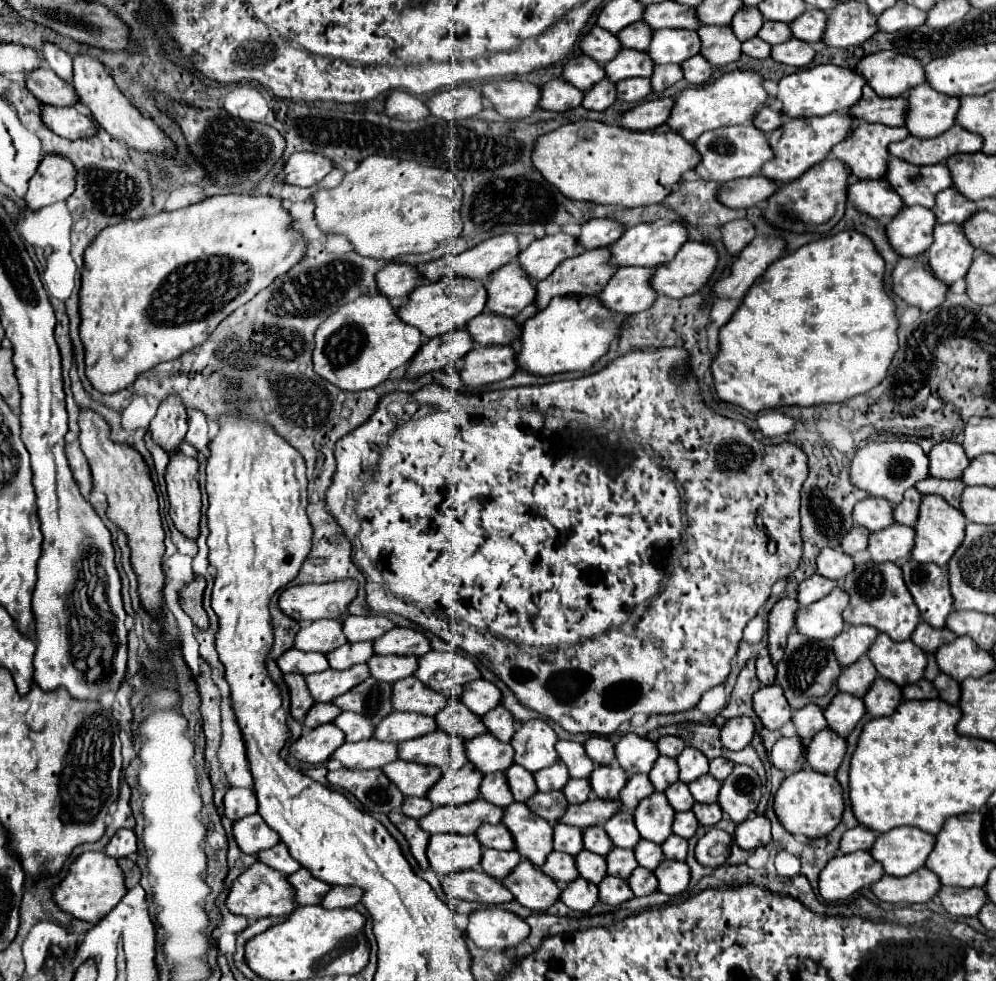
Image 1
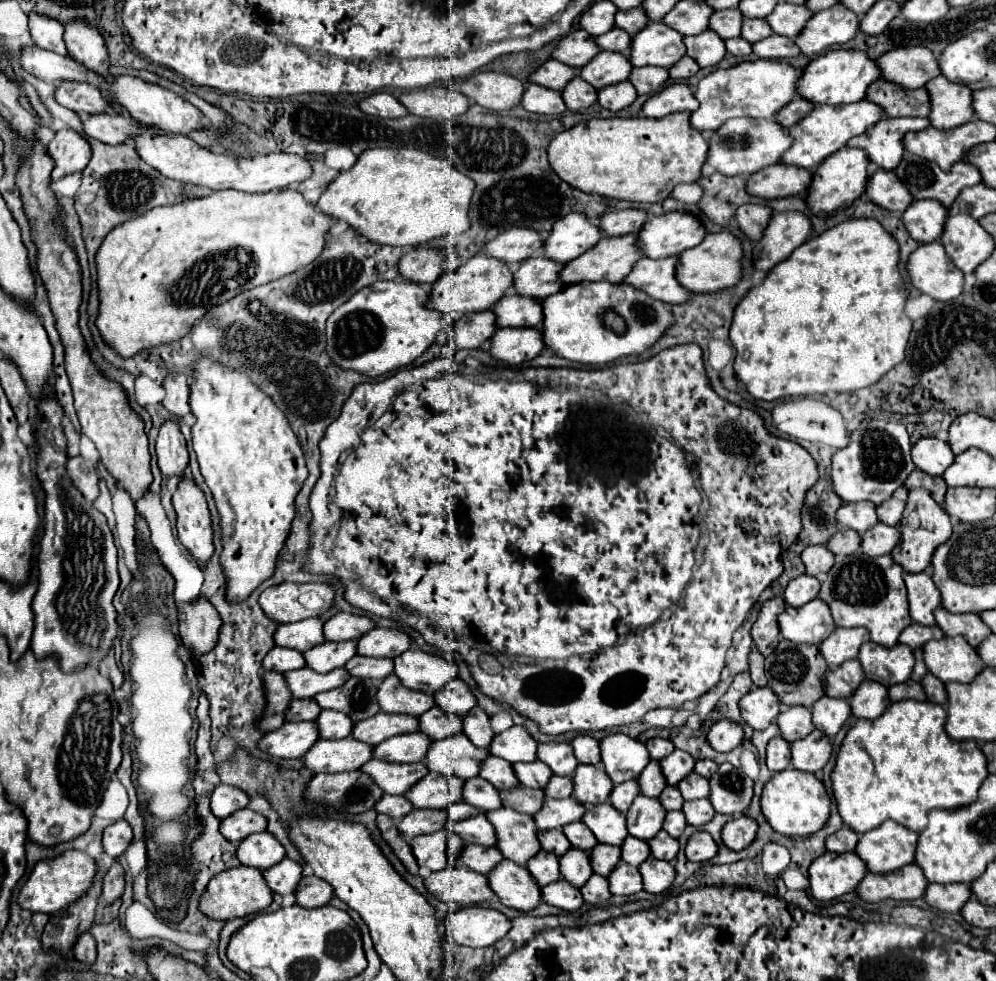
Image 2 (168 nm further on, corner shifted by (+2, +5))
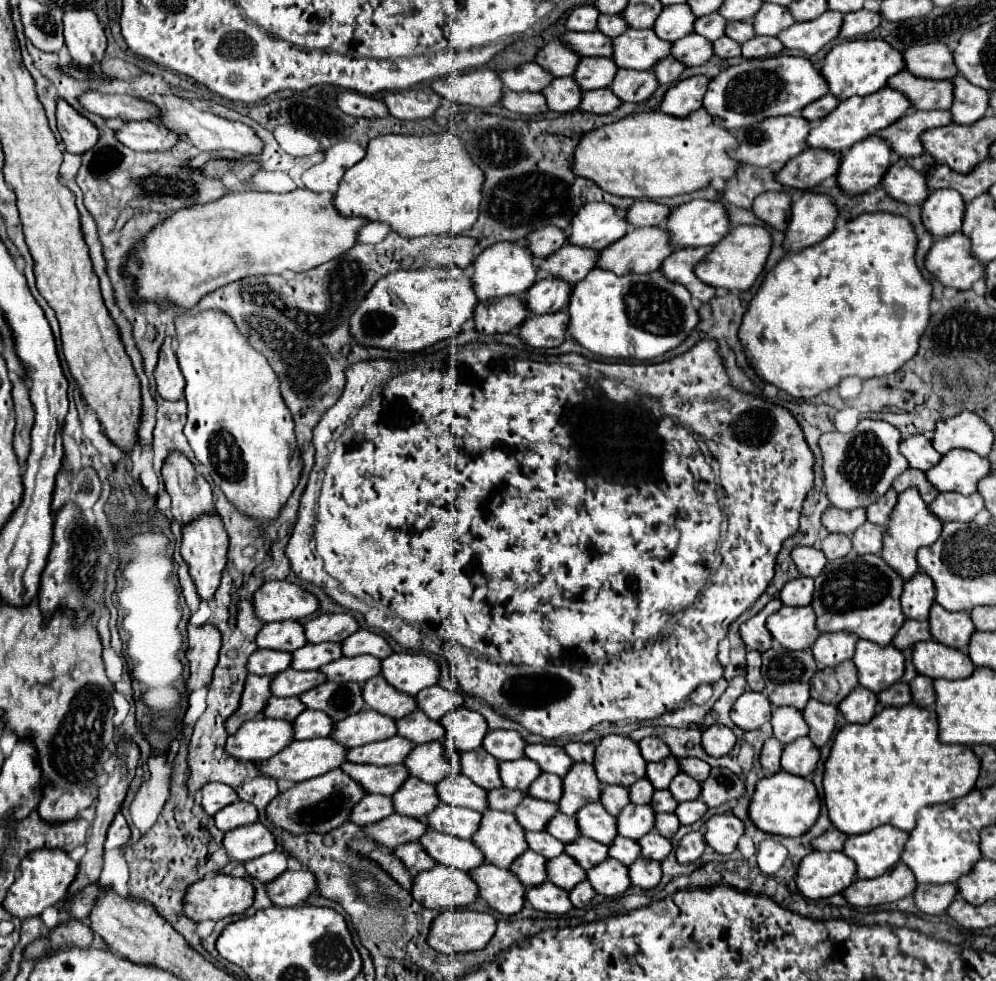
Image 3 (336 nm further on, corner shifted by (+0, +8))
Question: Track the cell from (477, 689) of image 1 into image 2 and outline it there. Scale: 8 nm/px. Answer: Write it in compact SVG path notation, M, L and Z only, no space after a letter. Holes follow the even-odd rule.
M453 678L449 684L445 684L441 690L433 694L435 702L447 710L453 716L465 716L473 706L477 706L477 698L471 692L469 684L463 682L461 678Z

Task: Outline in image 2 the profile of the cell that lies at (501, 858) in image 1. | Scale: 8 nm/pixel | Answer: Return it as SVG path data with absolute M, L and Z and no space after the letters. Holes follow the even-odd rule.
M465 844L463 852L461 852L461 864L475 872L485 874L485 876L501 860L503 860L503 856L497 852L497 846L487 848L487 846L477 846L477 844Z

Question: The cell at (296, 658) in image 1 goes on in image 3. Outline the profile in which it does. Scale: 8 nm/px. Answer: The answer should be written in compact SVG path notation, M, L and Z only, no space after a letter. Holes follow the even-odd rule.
M257 649L249 661L247 661L247 671L253 675L267 675L273 677L279 671L287 669L291 665L291 653L279 653L271 649Z

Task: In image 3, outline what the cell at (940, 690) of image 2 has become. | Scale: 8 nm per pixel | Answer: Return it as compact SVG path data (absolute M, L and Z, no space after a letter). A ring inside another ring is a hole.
M917 675L911 683L911 697L915 705L921 705L923 709L933 709L935 707L935 691L933 691L933 679Z

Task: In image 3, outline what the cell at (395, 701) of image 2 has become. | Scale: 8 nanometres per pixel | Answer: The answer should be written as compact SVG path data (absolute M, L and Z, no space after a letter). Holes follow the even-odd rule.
M381 675L363 683L363 701L367 701L369 709L389 715L391 719L401 719L417 709L415 697L393 689Z

